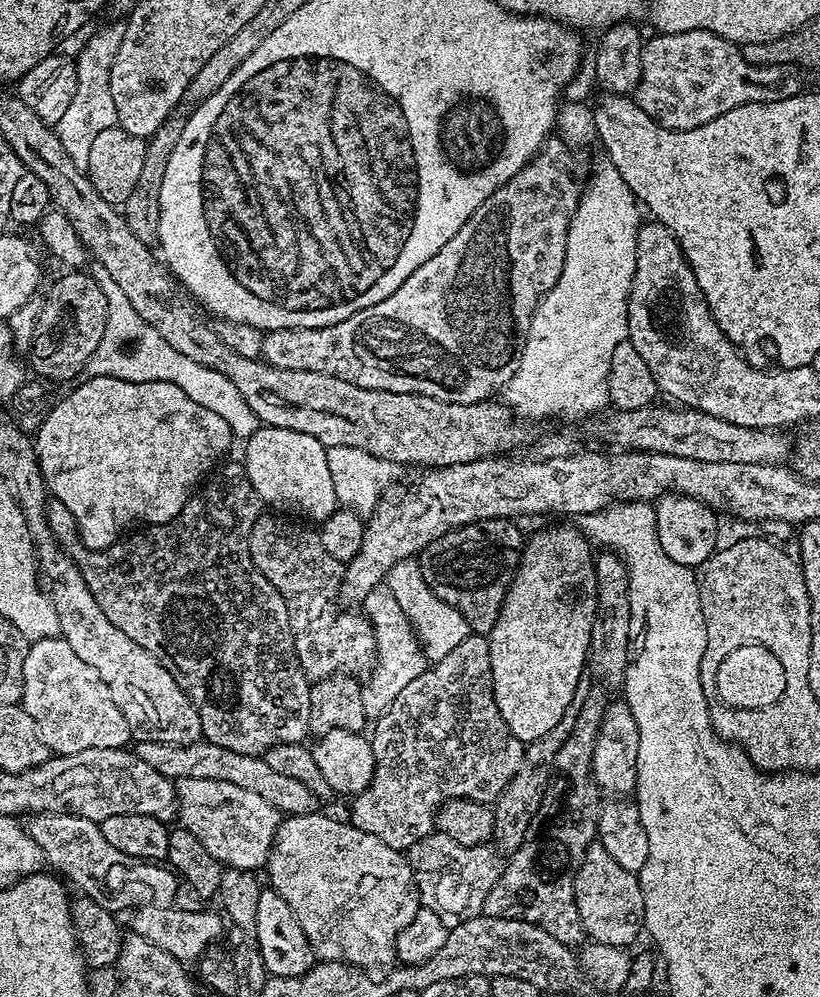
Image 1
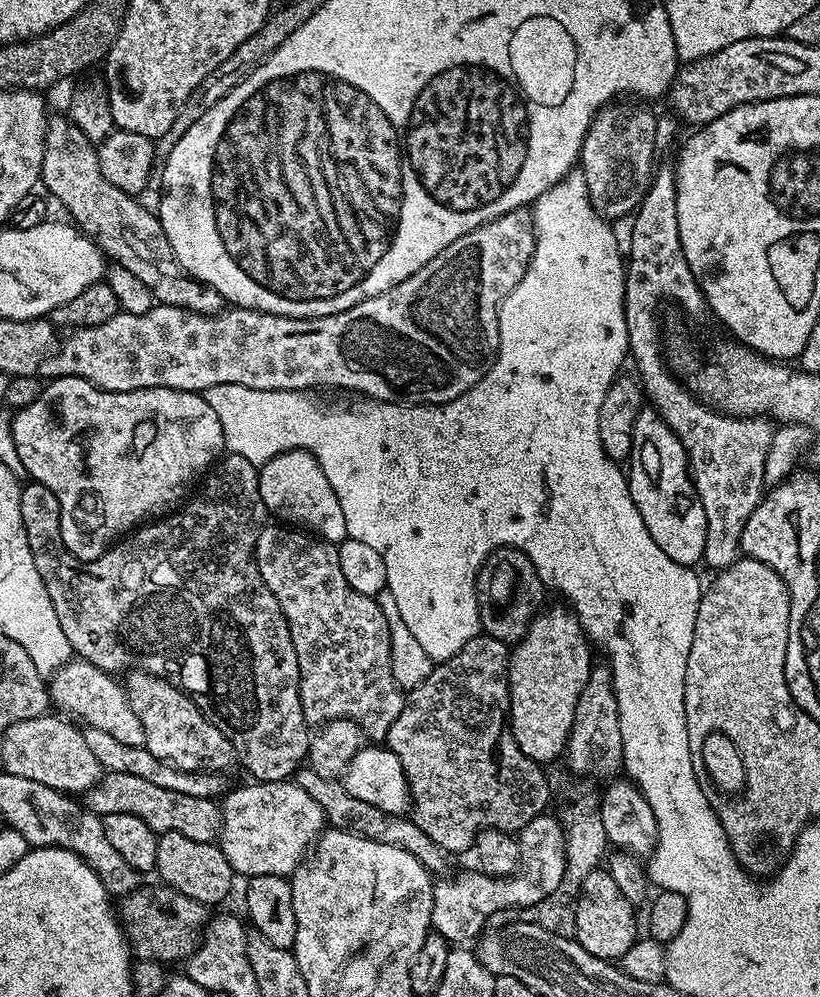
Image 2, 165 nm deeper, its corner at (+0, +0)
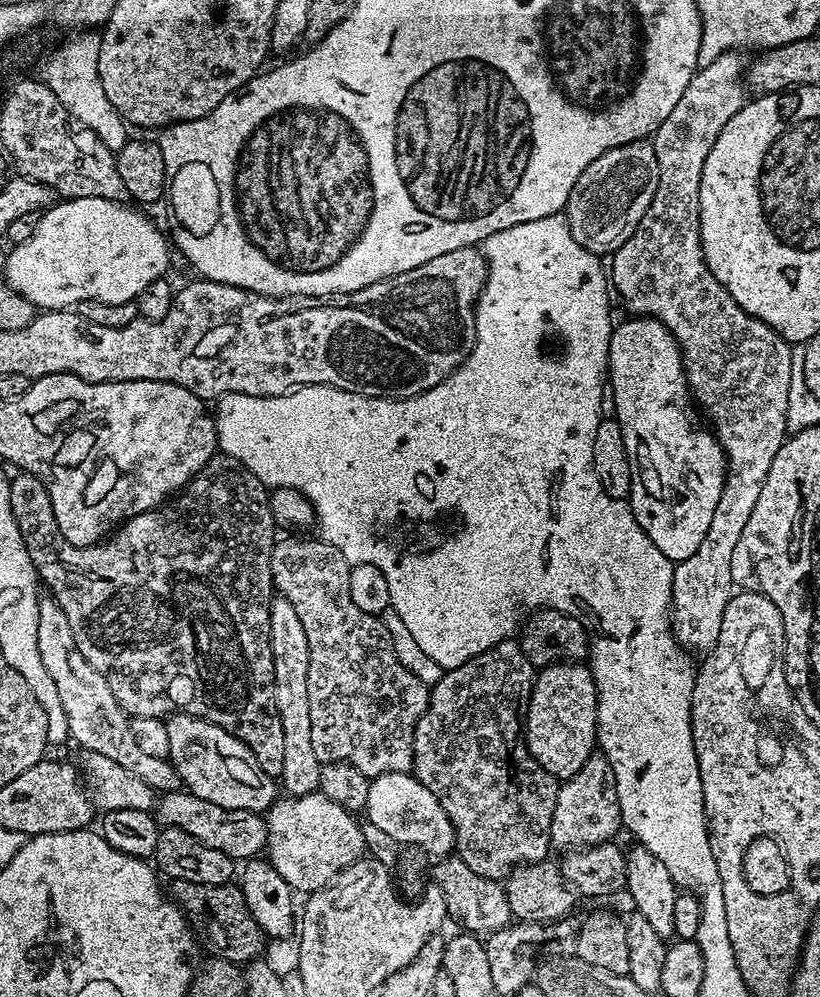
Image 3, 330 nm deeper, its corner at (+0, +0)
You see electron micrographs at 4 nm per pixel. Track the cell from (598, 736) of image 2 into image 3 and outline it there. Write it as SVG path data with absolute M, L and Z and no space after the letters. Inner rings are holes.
M593 754L586 758L578 774L560 784L560 789L554 802L554 818L550 822L550 838L553 845L560 850L573 848L589 848L594 844L606 844L613 839L616 831L621 831L620 807L618 806L618 790L614 770L610 762L602 754Z

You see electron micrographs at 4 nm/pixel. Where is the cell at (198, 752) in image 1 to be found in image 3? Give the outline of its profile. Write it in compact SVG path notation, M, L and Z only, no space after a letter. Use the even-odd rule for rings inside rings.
M50 596L41 597L39 604L38 654L42 654L42 666L46 666L54 686L58 686L58 698L62 698L62 710L66 710L69 737L73 741L76 739L84 752L102 754L110 758L110 762L118 762L118 766L142 778L142 782L157 793L175 792L181 787L180 775L172 763L150 758L150 754L145 754L138 742L134 742L128 713L120 708L106 678L86 662L82 650L78 650L78 642L74 642L74 630L70 630L65 611Z

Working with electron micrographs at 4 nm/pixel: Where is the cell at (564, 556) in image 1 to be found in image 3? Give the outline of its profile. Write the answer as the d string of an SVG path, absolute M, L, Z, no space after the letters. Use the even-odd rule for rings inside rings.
M565 662L562 664L543 665L535 673L532 682L532 696L528 700L526 715L522 720L524 742L528 745L528 753L557 780L569 780L582 768L586 758L594 754L598 744L596 735L596 680L592 676L591 667L584 662Z

